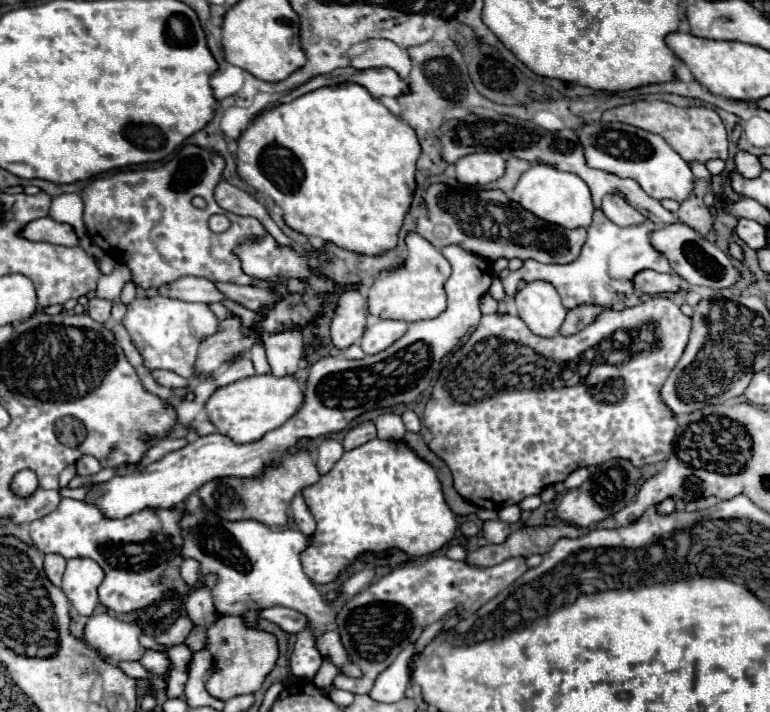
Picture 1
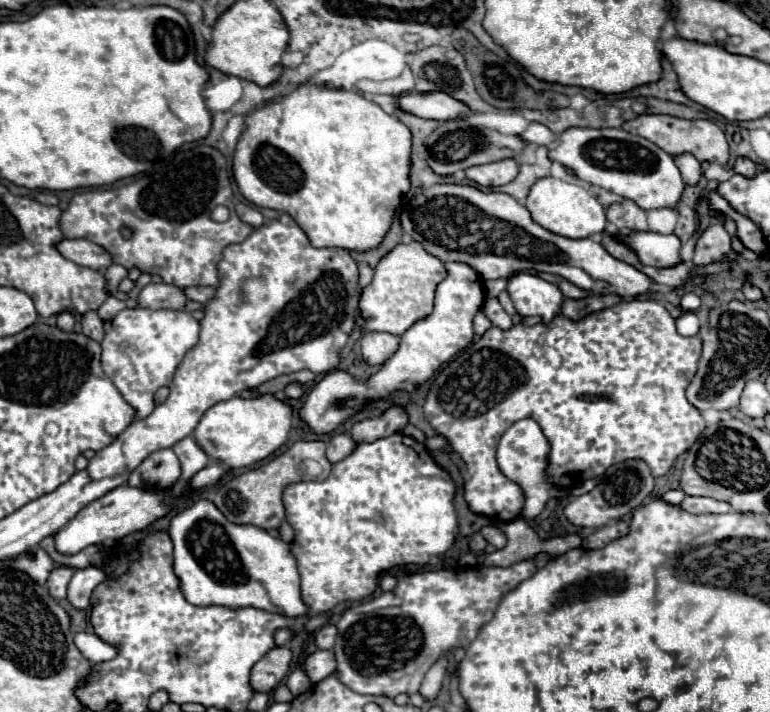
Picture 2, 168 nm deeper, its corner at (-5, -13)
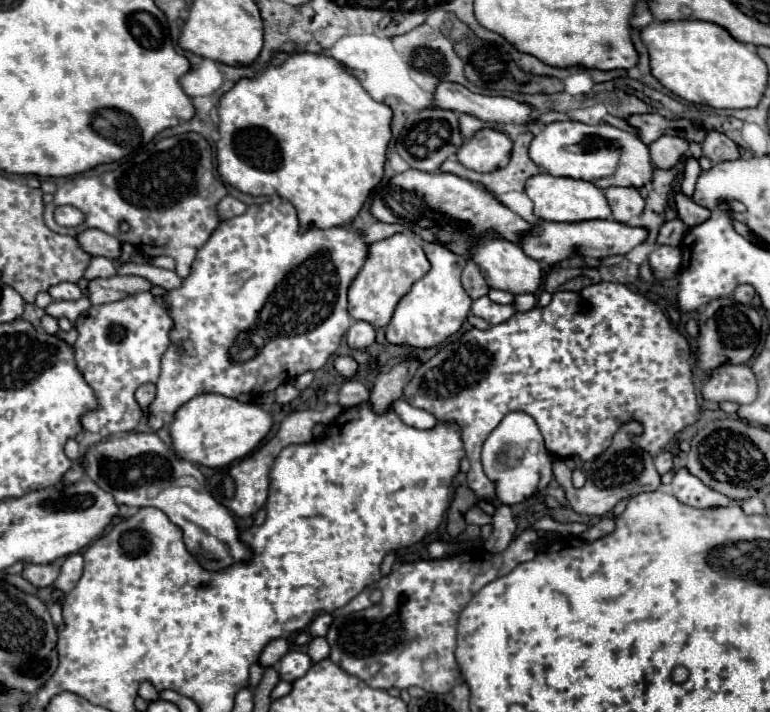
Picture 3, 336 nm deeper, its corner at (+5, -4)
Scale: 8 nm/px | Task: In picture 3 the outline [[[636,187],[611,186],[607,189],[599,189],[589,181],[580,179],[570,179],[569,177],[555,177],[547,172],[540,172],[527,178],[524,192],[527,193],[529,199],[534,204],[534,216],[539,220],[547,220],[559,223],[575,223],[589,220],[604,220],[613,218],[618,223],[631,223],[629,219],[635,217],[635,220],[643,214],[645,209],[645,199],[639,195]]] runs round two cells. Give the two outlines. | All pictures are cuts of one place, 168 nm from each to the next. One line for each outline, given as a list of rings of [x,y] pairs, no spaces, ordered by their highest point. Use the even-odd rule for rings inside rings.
[[[540,172],[527,178],[524,192],[534,204],[534,216],[539,220],[559,223],[575,223],[589,220],[604,220],[612,218],[612,211],[604,189],[599,189],[589,181],[555,177],[547,172]]]
[[[611,186],[604,190],[605,198],[607,198],[607,203],[610,205],[614,221],[623,224],[631,223],[629,220],[631,217],[635,217],[635,220],[637,220],[643,214],[645,199],[639,195],[637,189],[636,187]]]

